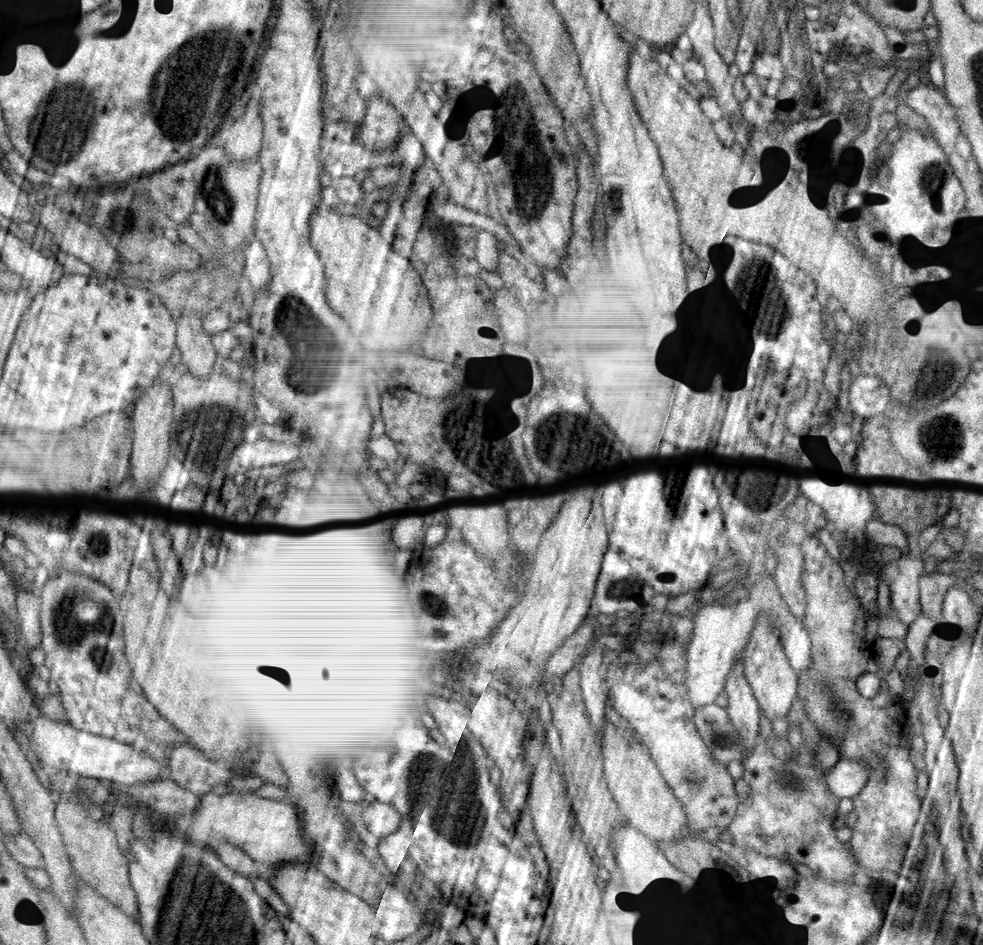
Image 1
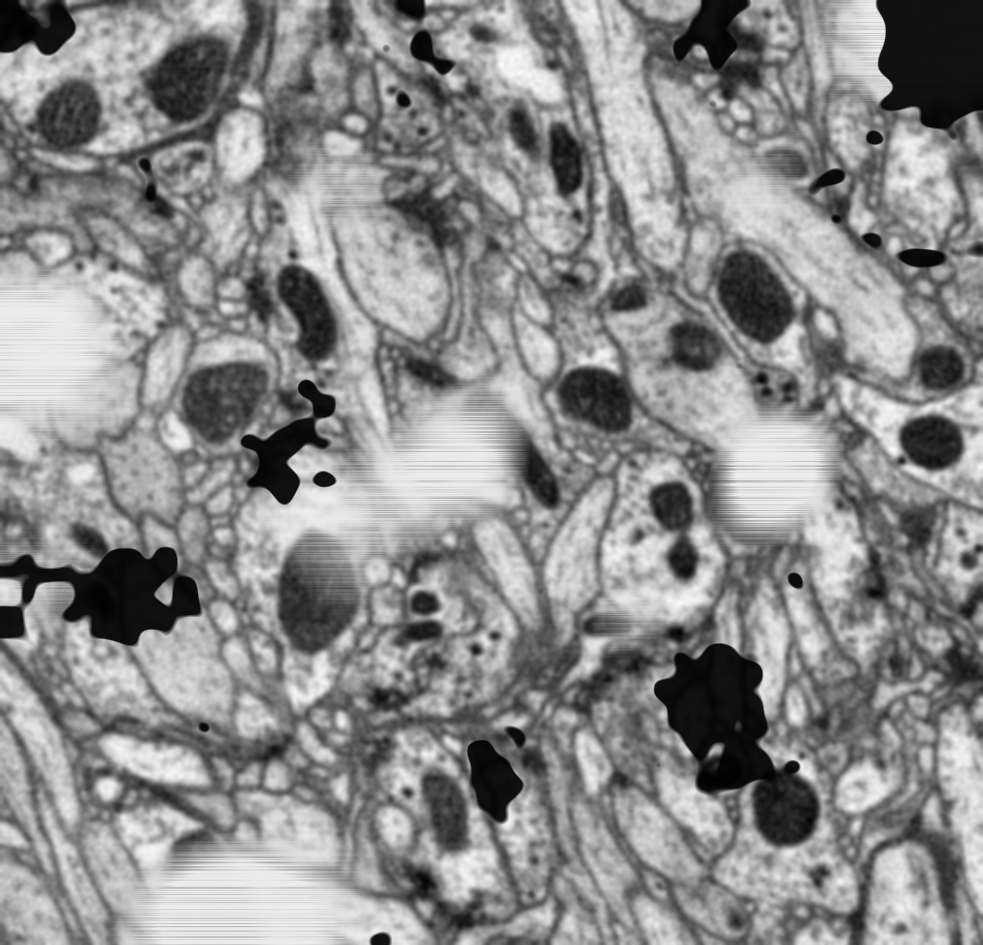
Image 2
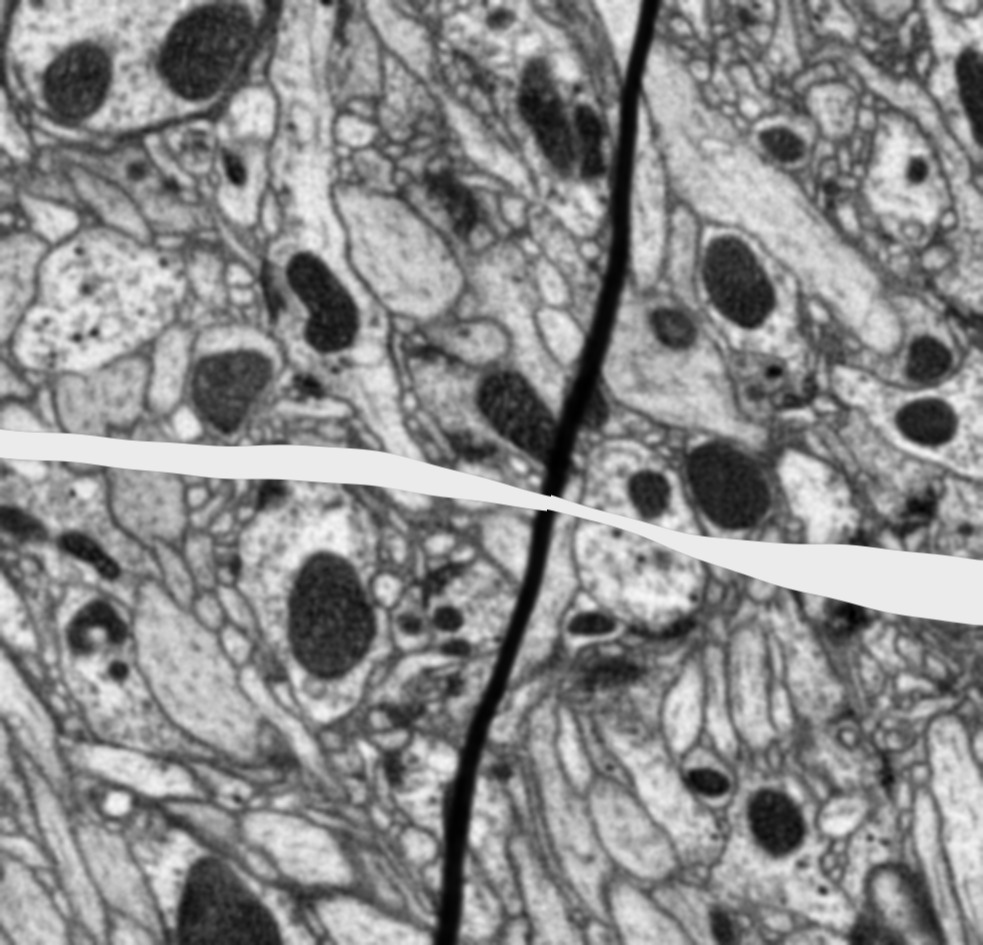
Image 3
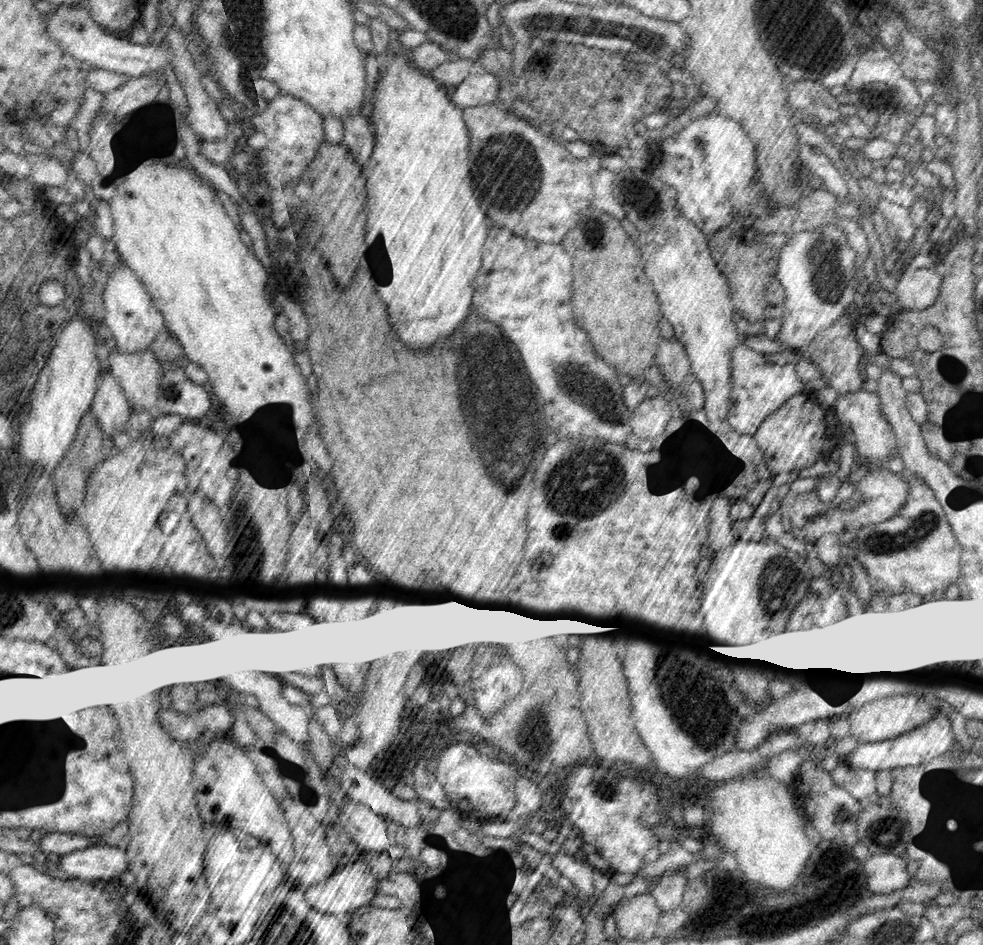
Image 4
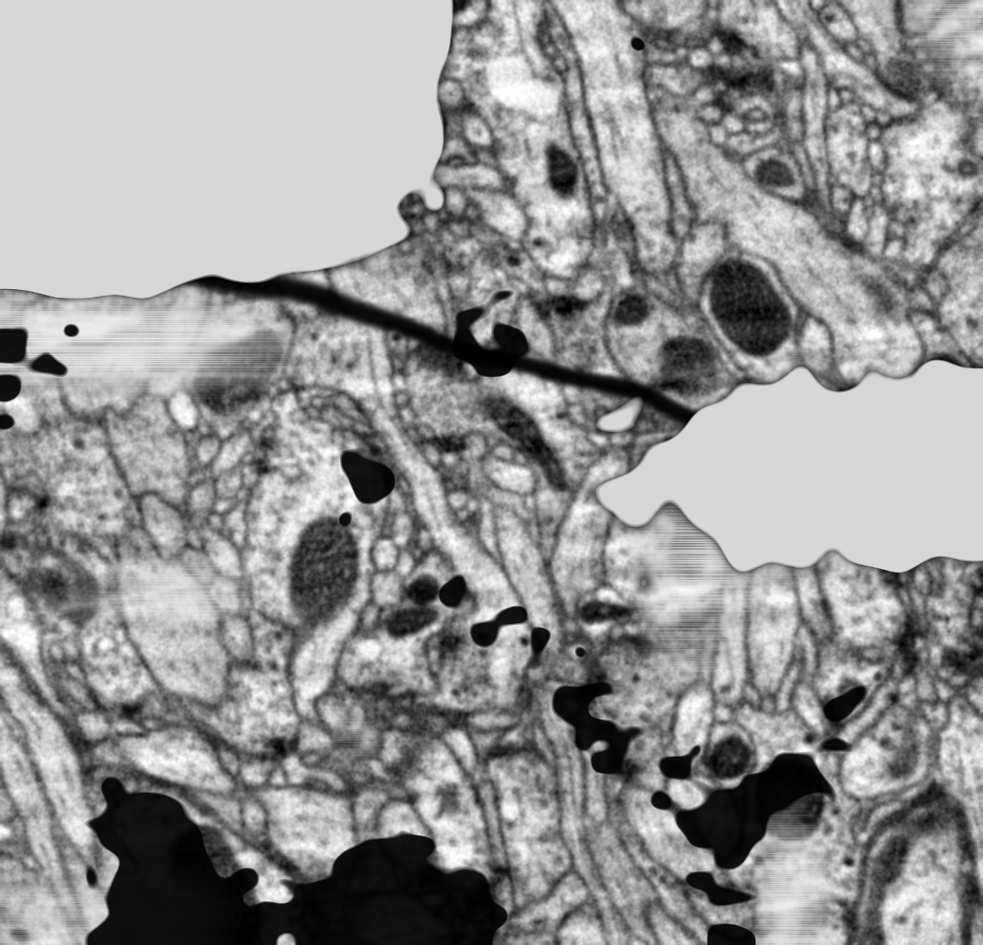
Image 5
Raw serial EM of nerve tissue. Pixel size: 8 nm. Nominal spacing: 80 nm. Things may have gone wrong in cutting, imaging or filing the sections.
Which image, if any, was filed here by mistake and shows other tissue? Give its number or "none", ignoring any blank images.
4

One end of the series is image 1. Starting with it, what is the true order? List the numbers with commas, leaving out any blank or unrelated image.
1, 3, 2, 5

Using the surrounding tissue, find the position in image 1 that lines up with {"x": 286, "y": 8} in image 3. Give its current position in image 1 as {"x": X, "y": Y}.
{"x": 270, "y": 41}

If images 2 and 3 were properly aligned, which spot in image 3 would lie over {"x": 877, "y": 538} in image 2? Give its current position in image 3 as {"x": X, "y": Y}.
{"x": 869, "y": 511}

